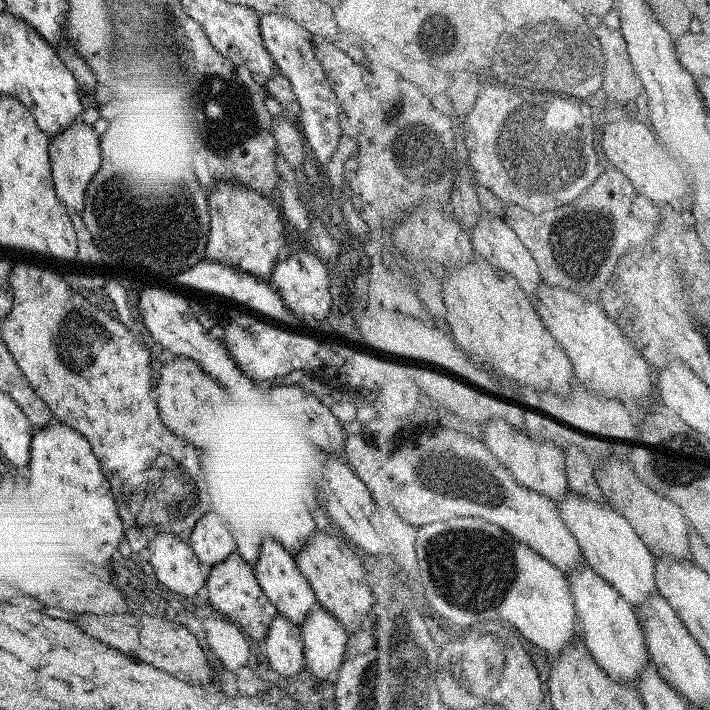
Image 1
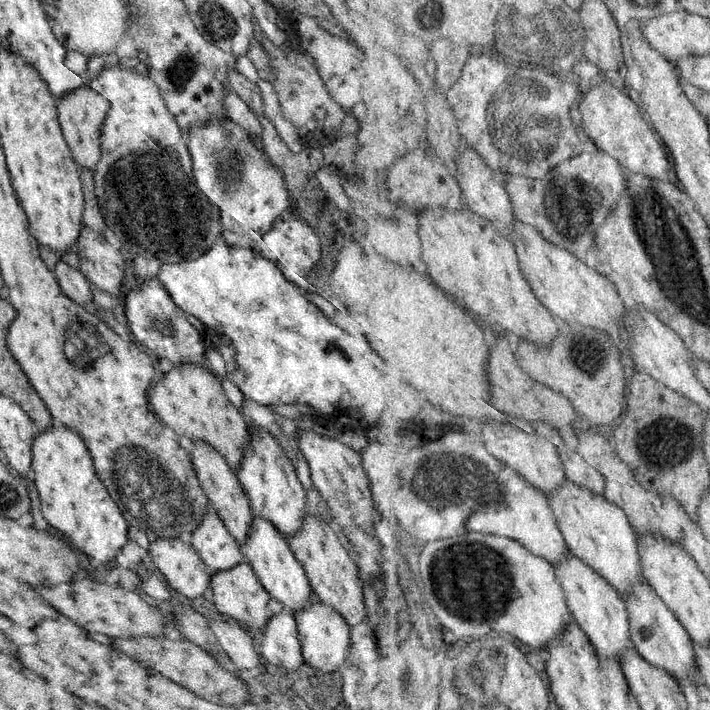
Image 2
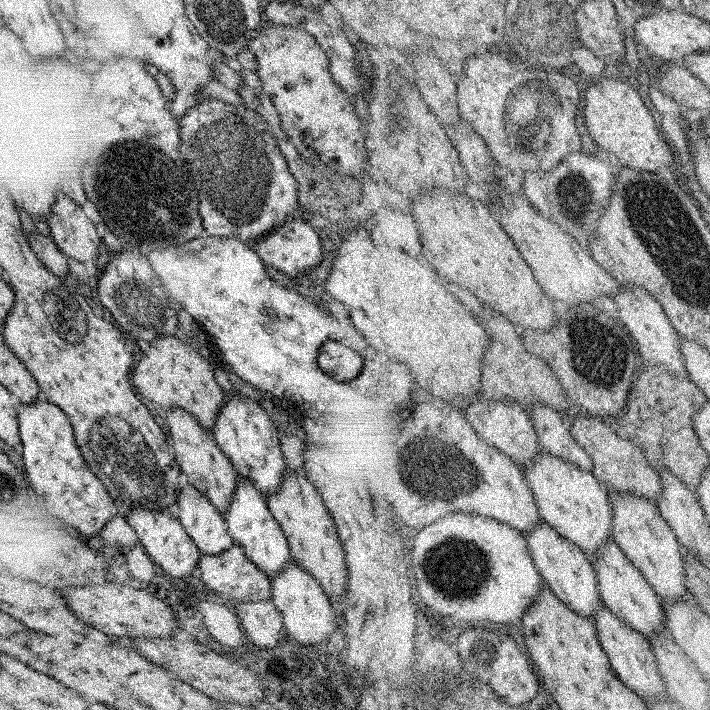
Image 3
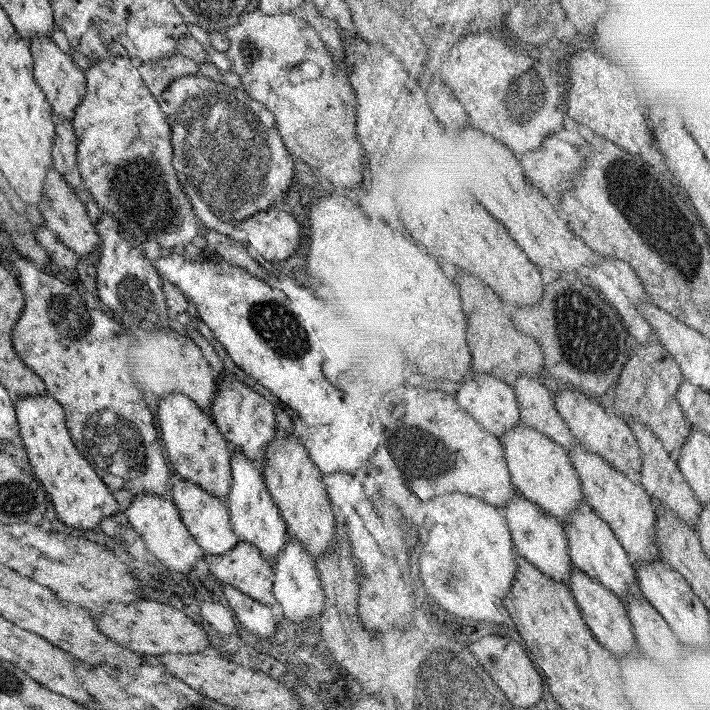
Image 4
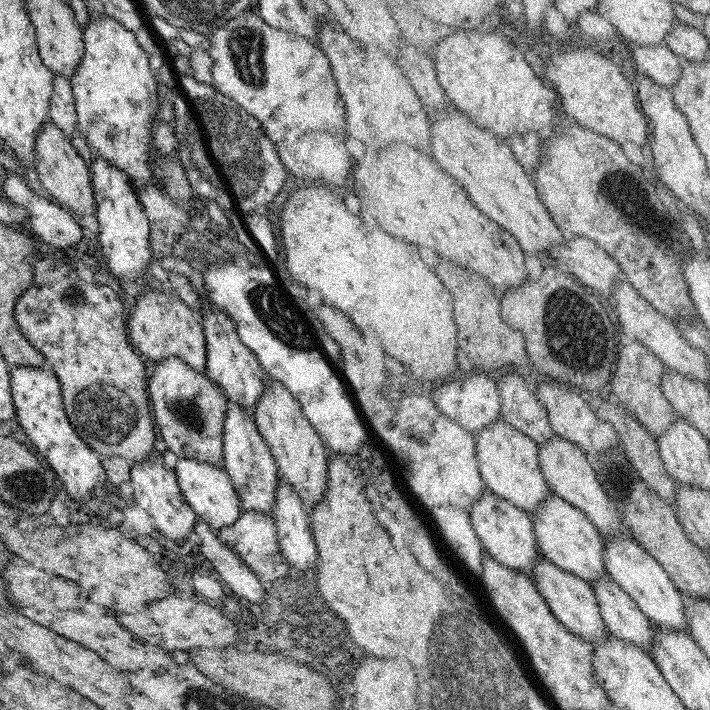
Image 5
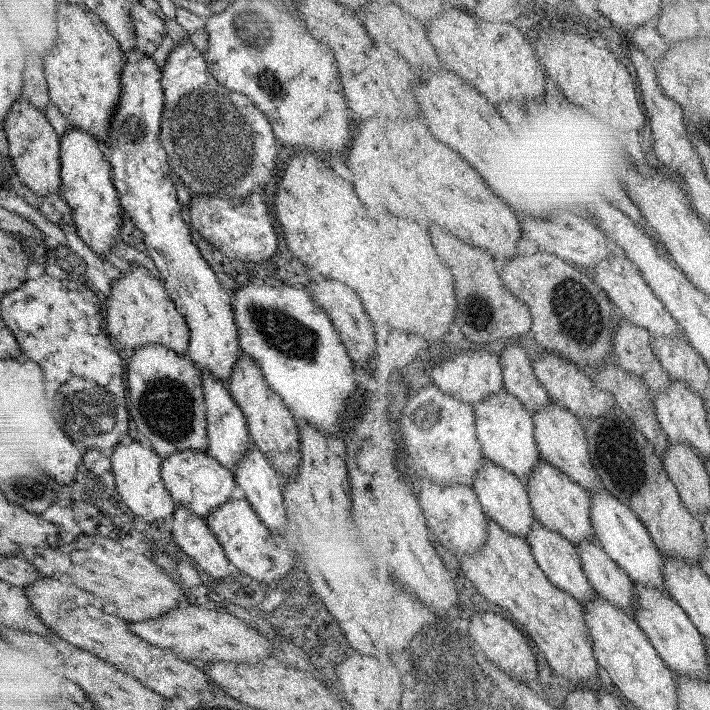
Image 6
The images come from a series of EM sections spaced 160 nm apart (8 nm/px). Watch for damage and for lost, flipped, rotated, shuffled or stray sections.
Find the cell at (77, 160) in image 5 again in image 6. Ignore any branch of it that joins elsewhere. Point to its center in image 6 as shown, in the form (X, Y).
(32, 145)

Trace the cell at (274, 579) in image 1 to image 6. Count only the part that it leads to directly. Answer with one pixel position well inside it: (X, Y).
(228, 438)

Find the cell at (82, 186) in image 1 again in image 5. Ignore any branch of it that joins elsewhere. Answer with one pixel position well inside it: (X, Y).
(60, 47)

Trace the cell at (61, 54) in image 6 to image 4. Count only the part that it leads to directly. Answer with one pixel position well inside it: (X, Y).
(123, 154)

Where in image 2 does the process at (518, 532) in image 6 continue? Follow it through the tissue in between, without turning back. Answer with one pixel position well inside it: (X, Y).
(597, 606)

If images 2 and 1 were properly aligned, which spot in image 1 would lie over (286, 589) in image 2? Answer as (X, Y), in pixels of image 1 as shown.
(278, 571)

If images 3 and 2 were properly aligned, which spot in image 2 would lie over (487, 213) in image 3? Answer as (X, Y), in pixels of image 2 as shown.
(476, 205)

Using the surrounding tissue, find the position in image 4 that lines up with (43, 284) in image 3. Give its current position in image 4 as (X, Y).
(49, 293)

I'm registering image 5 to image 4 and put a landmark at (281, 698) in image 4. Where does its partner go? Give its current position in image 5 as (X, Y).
(285, 683)

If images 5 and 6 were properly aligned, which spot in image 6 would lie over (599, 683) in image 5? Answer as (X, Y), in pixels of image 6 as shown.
(611, 676)

